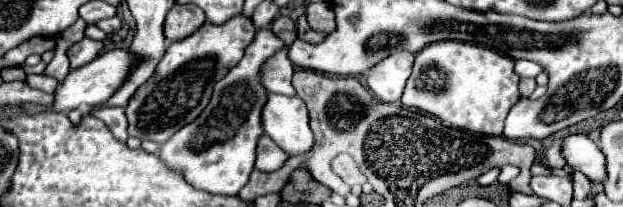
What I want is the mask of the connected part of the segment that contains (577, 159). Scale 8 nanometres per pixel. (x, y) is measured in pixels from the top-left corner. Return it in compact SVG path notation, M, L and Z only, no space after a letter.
M574 134L564 138L562 146L564 146L564 158L574 170L588 176L588 180L594 184L606 182L604 154L592 138L588 138L586 134Z

